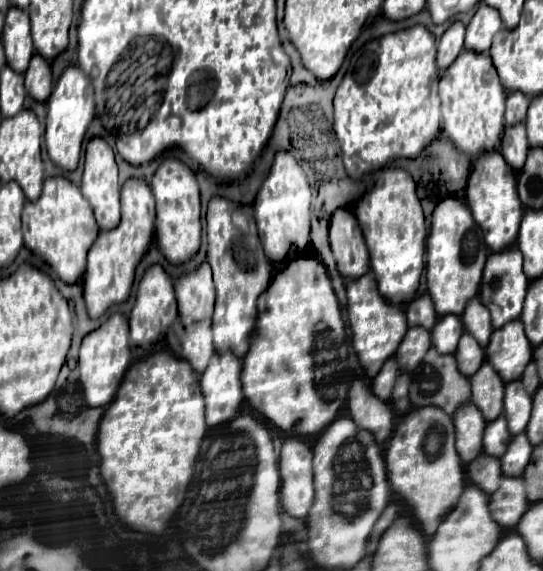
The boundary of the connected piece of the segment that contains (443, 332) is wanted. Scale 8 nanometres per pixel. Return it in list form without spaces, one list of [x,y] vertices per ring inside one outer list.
[[[447,315],[437,321],[437,325],[431,331],[433,347],[439,349],[439,353],[455,353],[459,345],[459,337],[463,335],[463,323],[455,315]]]

